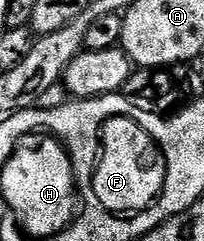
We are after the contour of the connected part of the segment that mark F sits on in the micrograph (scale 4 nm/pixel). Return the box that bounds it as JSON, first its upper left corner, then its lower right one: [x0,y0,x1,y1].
[81,112,171,210]

